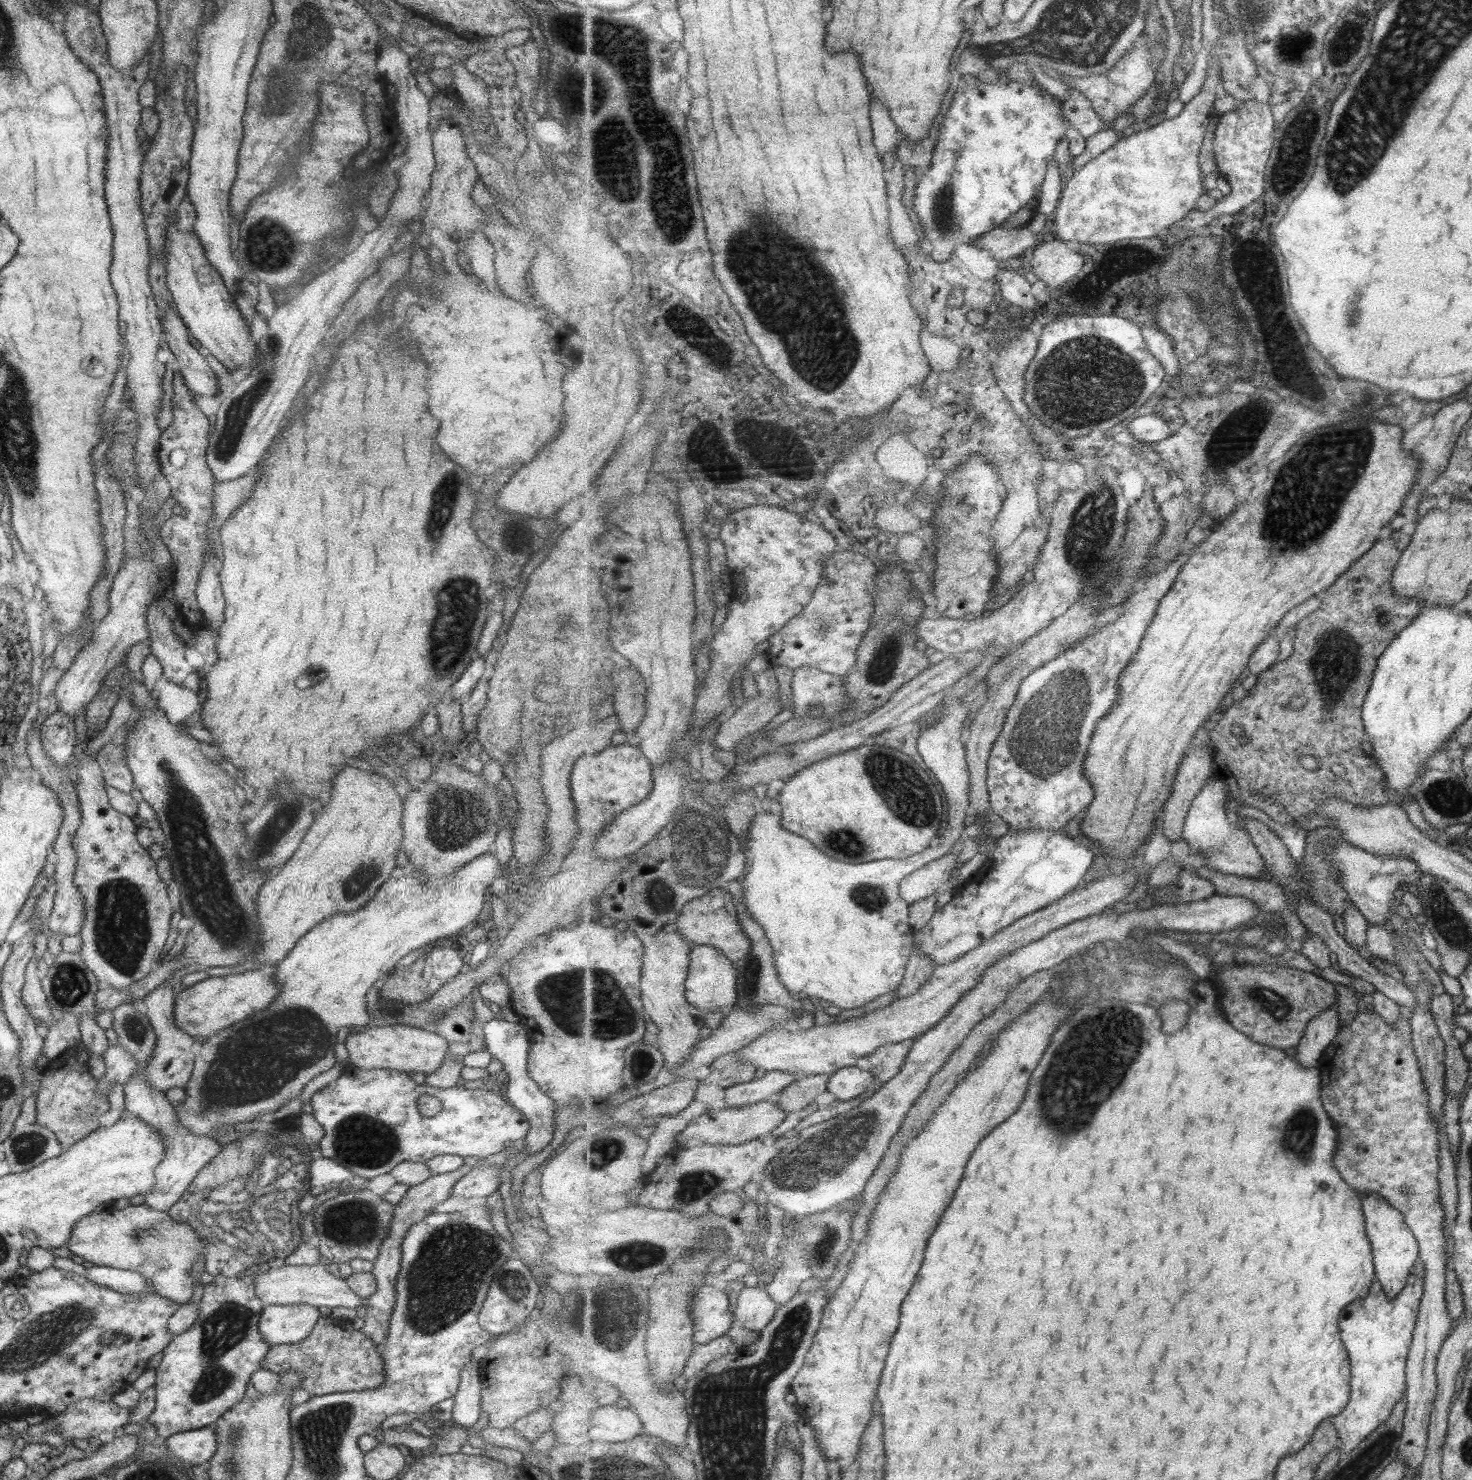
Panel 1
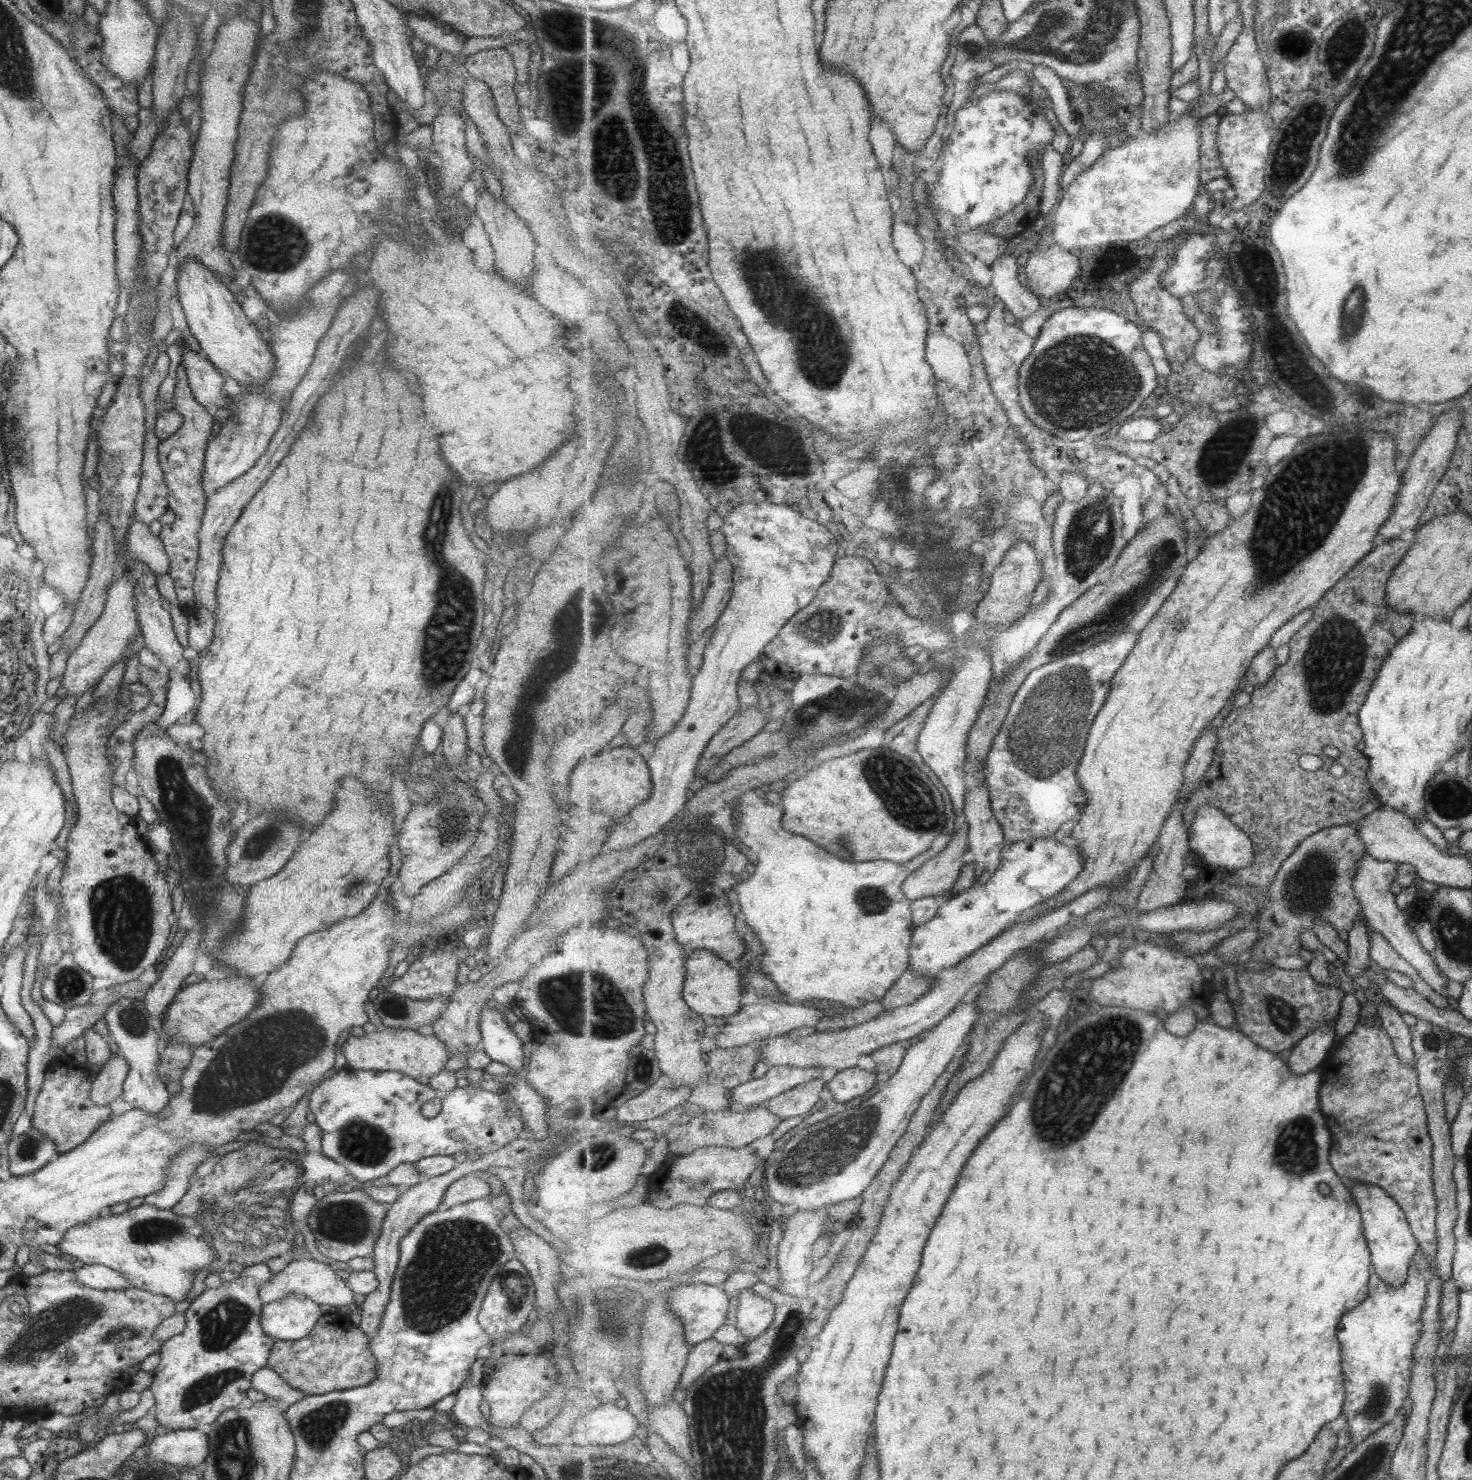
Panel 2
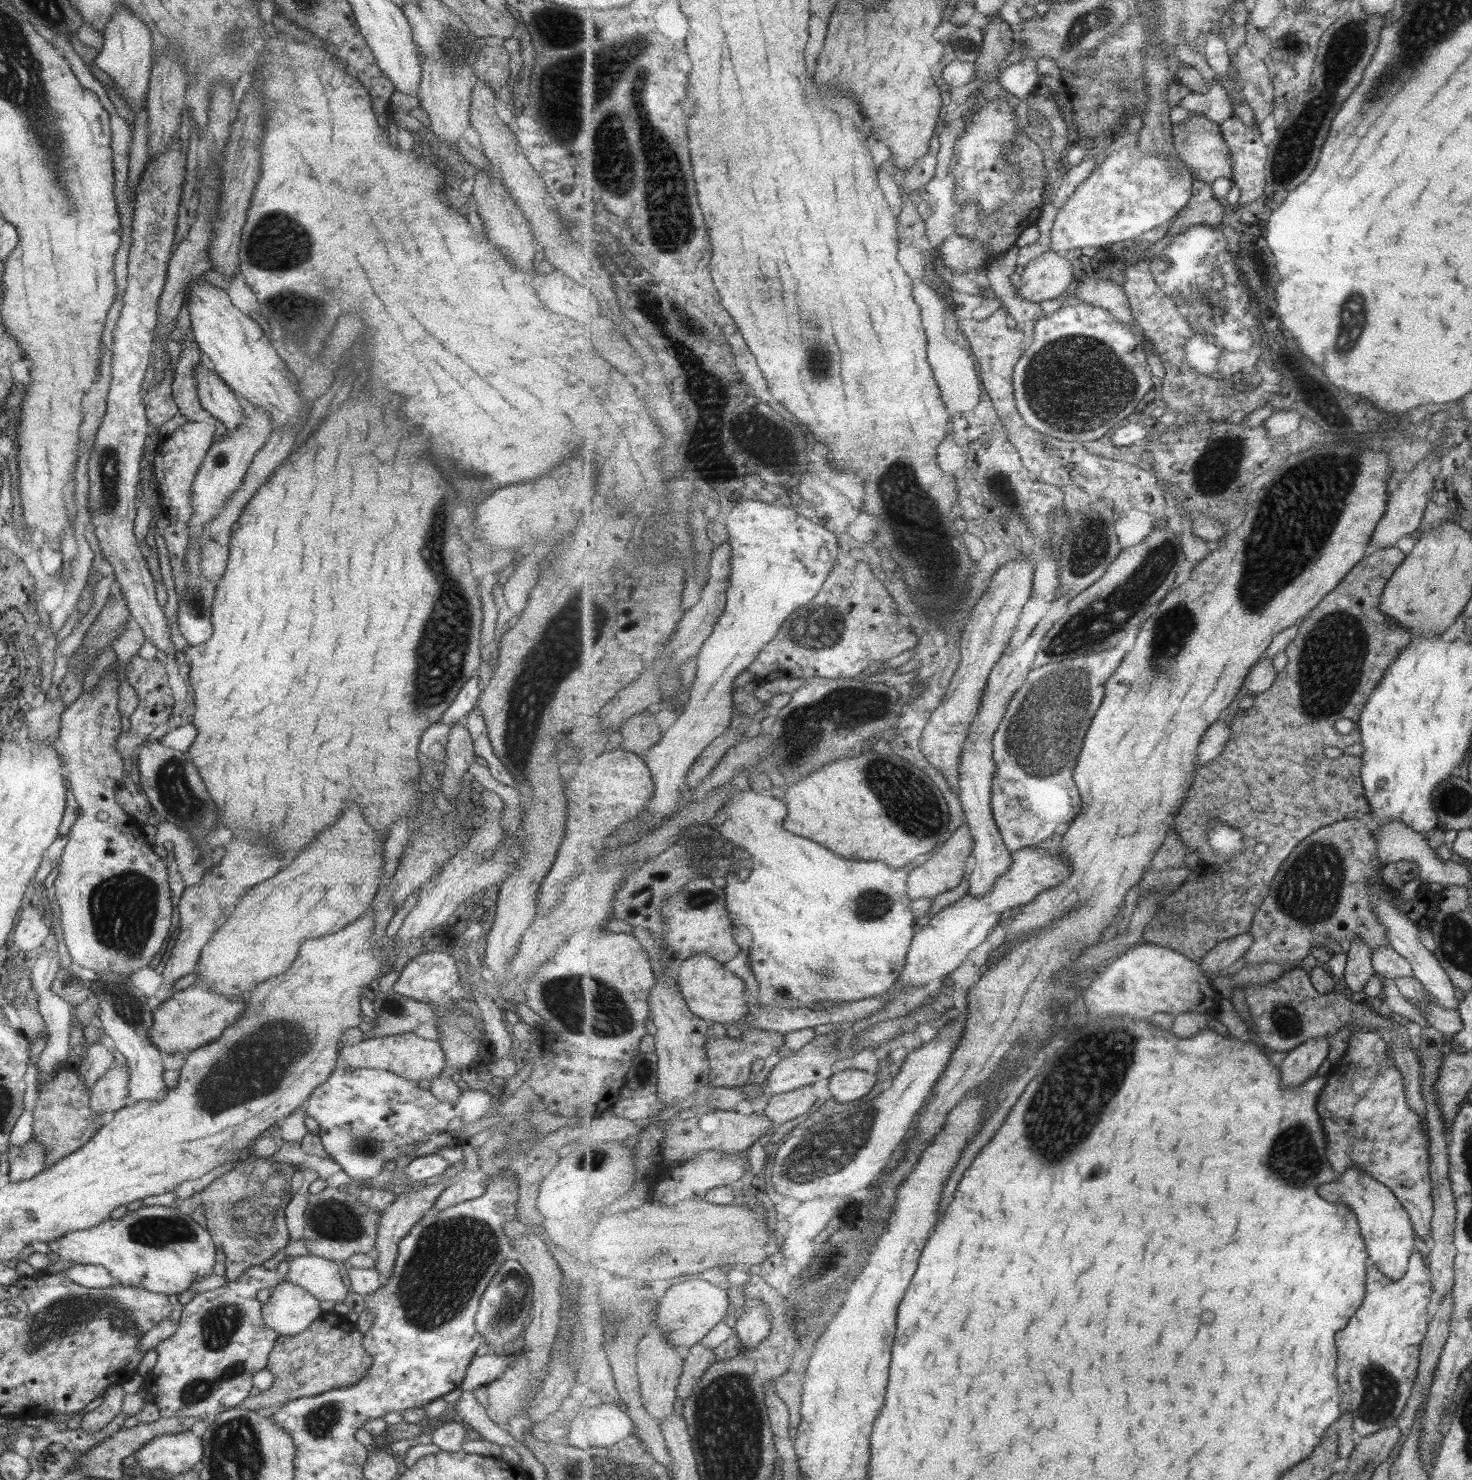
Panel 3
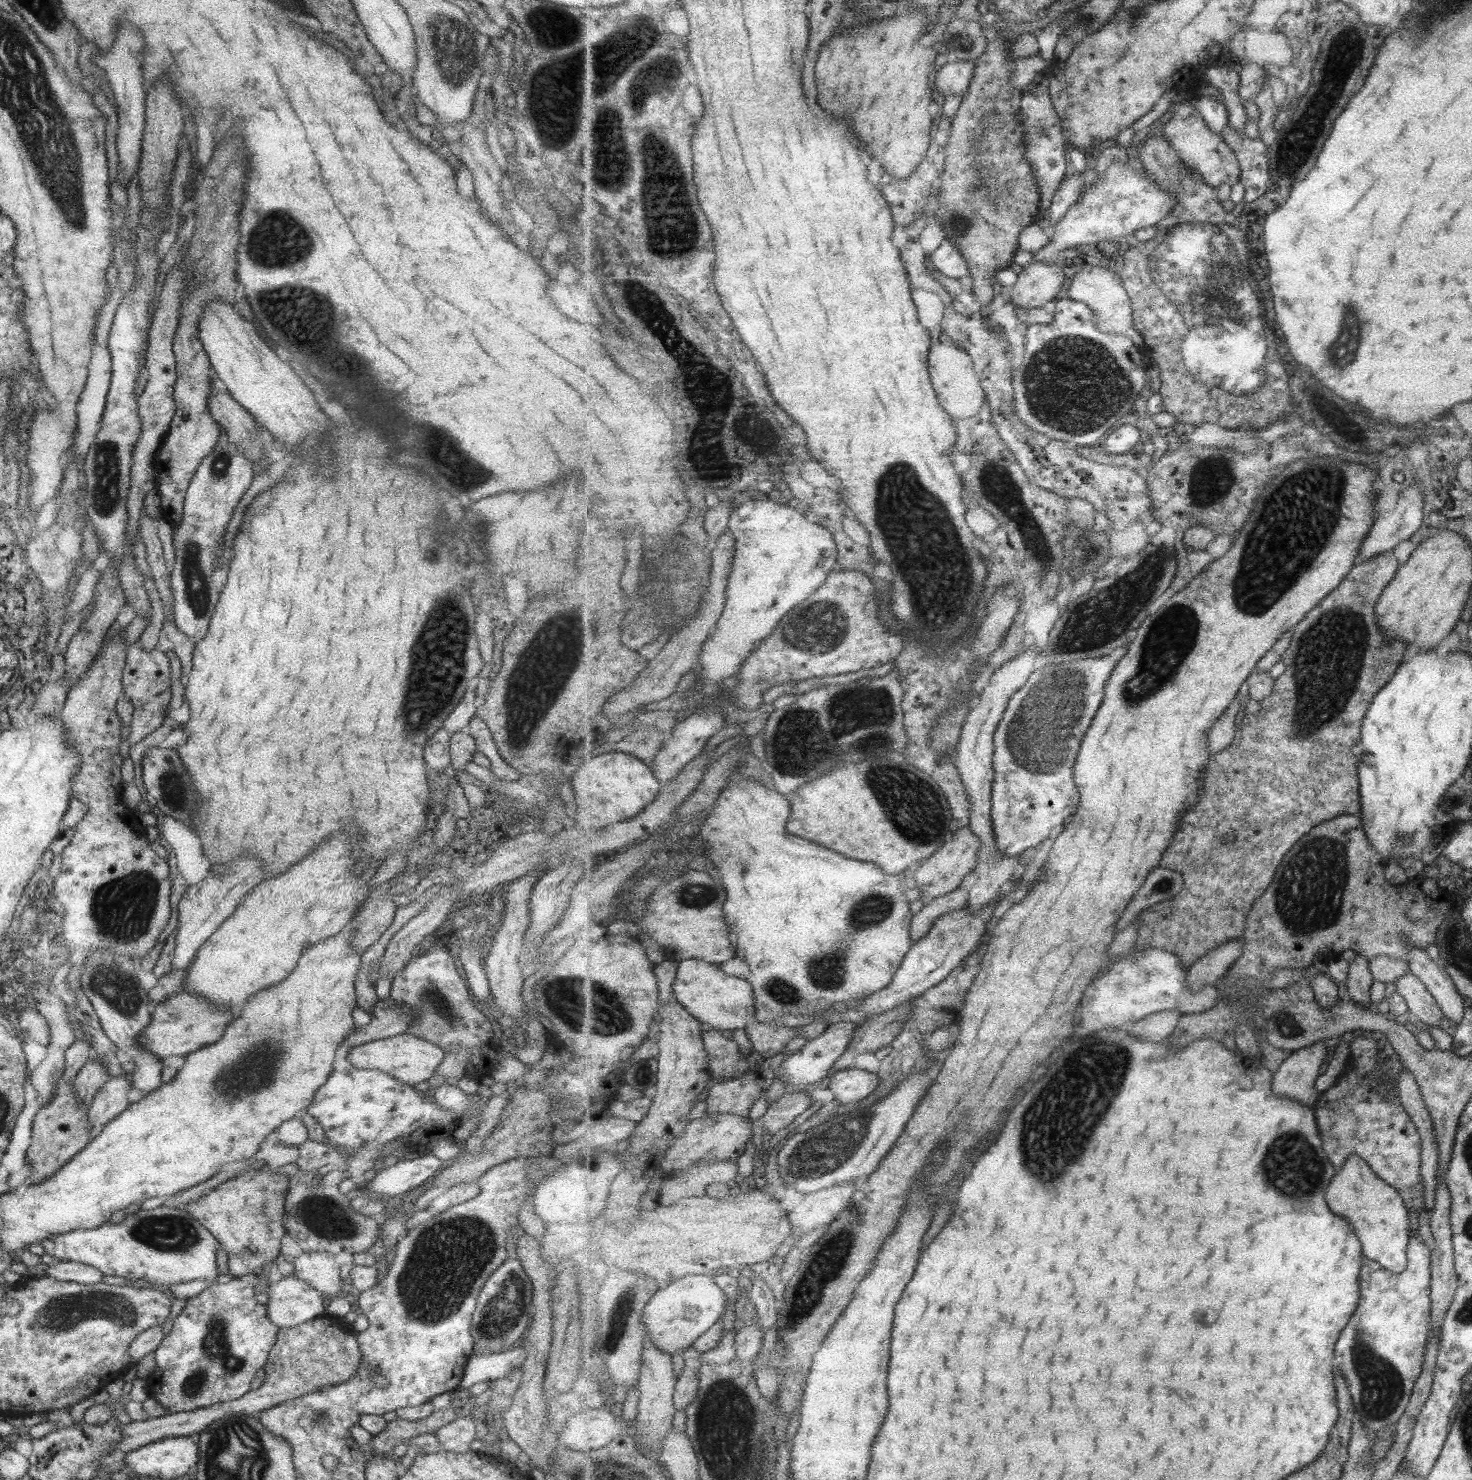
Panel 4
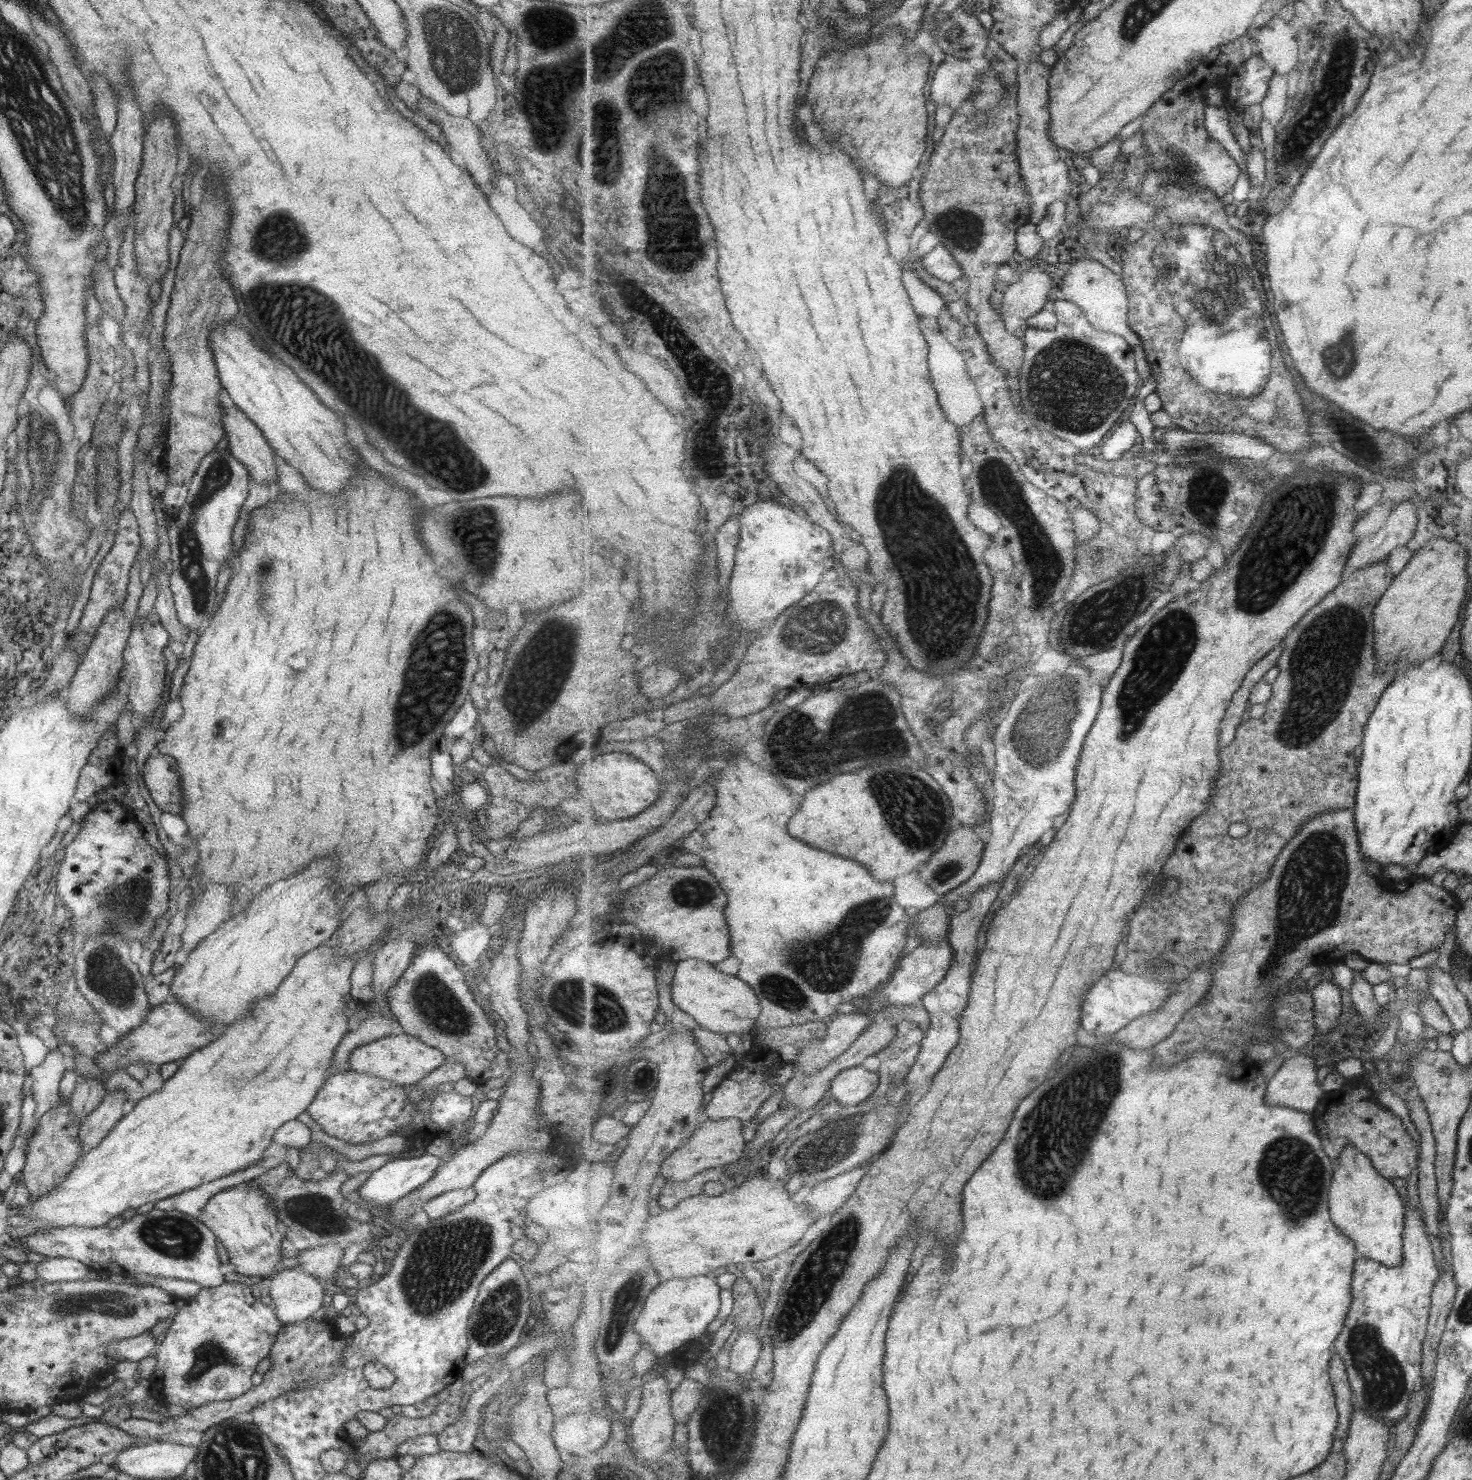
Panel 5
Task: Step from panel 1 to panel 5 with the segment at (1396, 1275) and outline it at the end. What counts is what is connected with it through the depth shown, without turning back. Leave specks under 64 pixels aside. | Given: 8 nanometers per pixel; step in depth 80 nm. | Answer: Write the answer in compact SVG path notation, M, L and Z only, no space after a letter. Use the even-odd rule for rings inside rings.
M1355 1145L1345 1147L1334 1169L1329 1195L1332 1221L1355 1243L1359 1255L1389 1267L1397 1266L1403 1259L1404 1232L1404 1207L1397 1191Z

